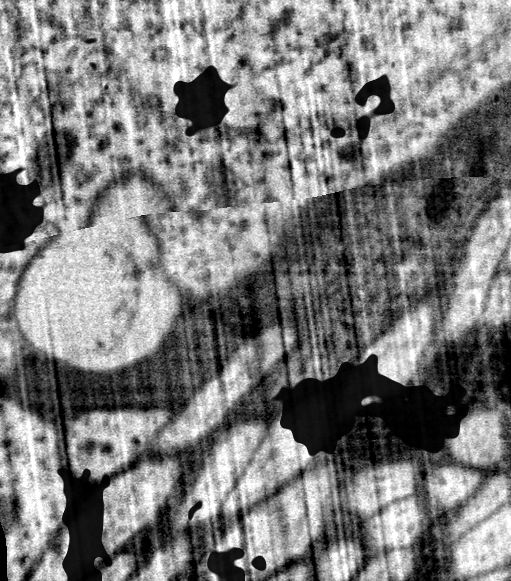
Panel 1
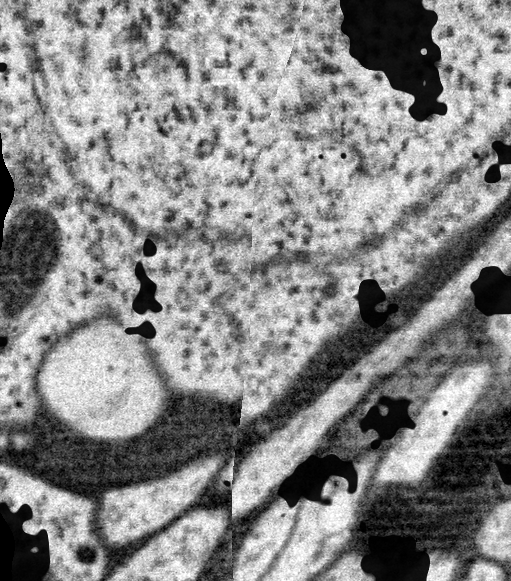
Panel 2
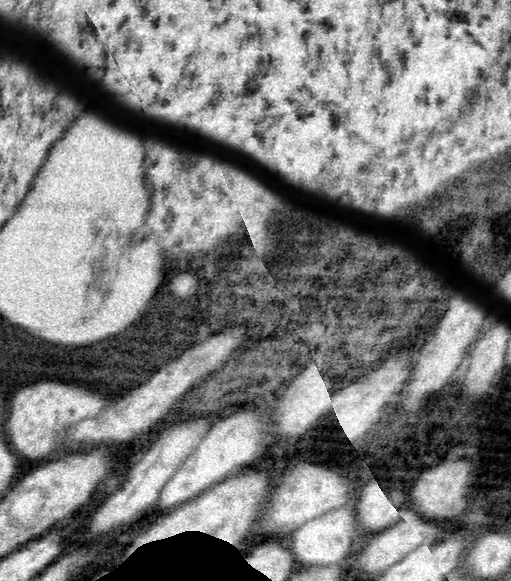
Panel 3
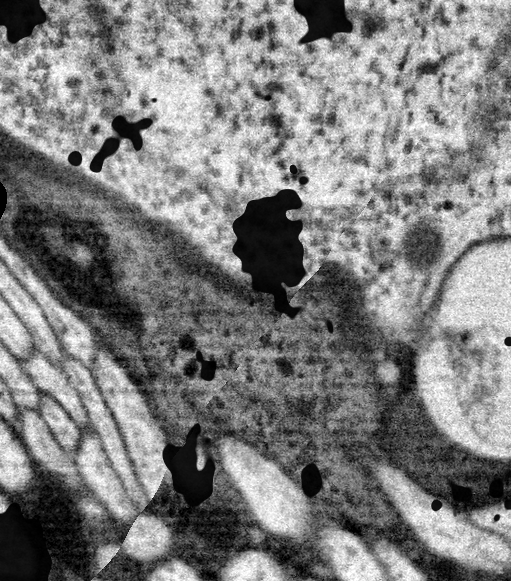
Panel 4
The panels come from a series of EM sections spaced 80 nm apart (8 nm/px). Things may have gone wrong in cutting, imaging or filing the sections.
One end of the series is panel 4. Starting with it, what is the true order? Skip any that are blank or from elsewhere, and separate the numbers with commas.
4, 3, 1, 2

